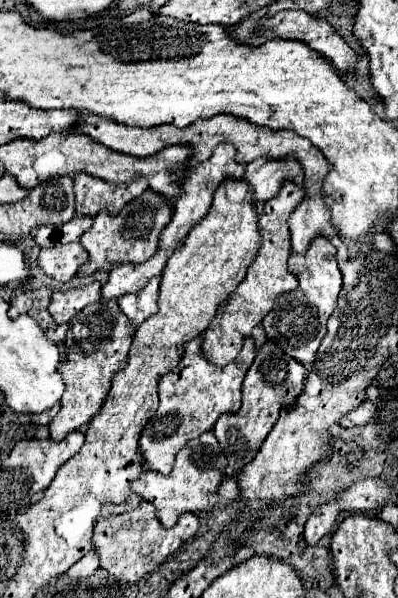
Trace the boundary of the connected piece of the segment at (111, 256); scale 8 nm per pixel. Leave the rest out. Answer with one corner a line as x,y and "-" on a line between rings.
150,189
142,197
130,201
120,211
118,217
106,215
106,211
98,213
94,217
92,227
80,239
84,249
90,253
90,257
80,267
78,275
92,275
92,273
96,273
100,269
108,269
116,263
144,263
144,261
148,261
158,251
158,235
170,223
170,215
172,215
172,211
170,211
168,201

